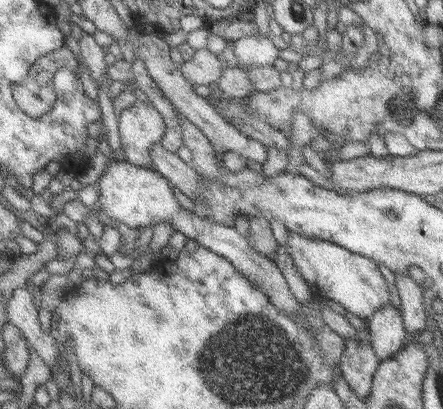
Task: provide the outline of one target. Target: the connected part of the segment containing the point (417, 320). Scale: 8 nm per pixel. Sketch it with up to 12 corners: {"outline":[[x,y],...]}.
{"outline":[[394,274],[407,336],[426,327],[424,293],[409,276]]}

